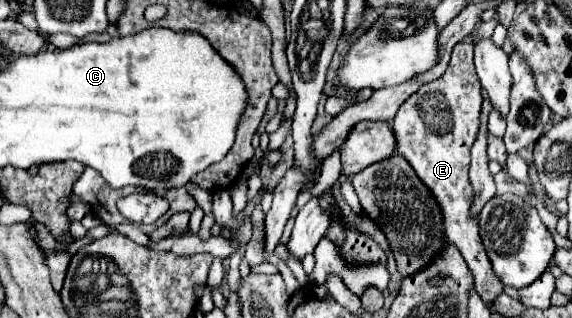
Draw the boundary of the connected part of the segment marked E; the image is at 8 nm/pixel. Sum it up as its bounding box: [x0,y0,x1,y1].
[393,42,503,302]

